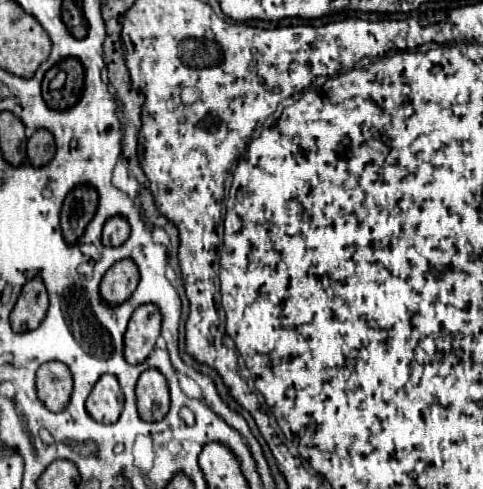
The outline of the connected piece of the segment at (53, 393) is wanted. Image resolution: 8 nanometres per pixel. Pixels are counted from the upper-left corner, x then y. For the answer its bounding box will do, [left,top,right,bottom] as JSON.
[37,362,73,412]

